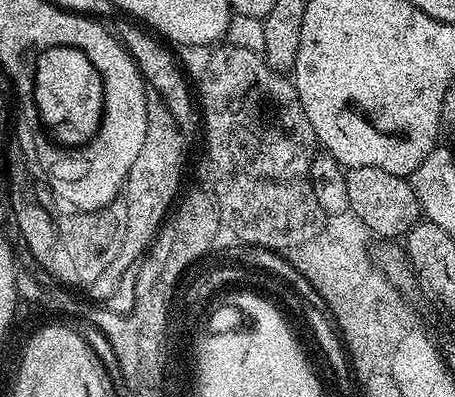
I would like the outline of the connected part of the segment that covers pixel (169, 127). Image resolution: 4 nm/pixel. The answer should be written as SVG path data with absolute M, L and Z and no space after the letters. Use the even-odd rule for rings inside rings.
M145 88L146 95L146 139L142 139L142 151L138 151L138 159L128 172L124 181L122 200L126 203L126 236L122 247L118 250L120 257L116 256L110 263L112 269L106 267L98 279L94 279L87 286L91 299L96 303L108 303L112 296L120 289L128 268L135 266L147 254L156 233L168 217L174 202L177 200L180 189L180 176L184 173L184 141L186 135L180 125L170 115L166 103L158 95L158 91ZM177 192L177 193L176 193Z

